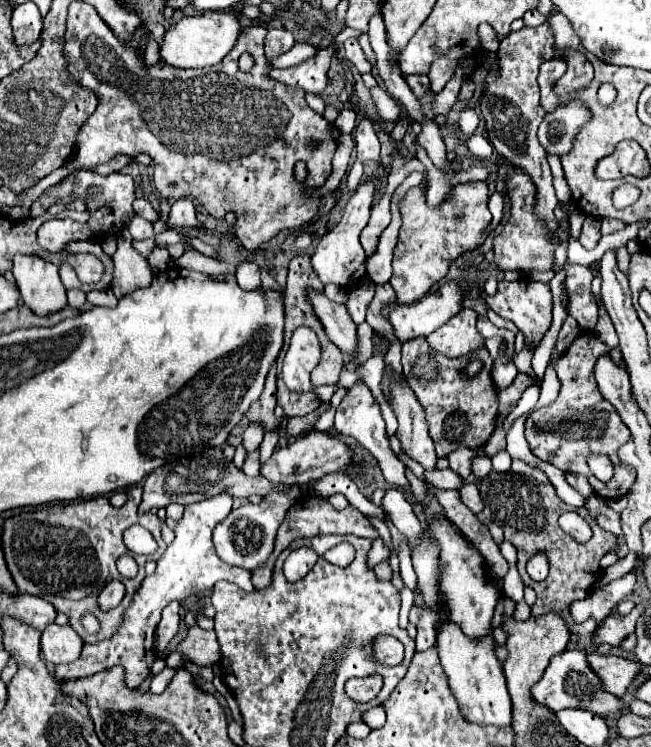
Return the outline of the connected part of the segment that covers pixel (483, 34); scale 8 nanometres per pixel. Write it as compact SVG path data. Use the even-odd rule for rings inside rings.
M480 24L478 26L478 38L480 38L482 50L496 50L498 44L500 44L498 34L496 34L496 30L490 24Z

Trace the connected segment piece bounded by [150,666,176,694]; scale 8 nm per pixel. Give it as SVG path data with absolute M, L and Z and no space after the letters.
M166 666L160 674L156 674L156 676L152 678L152 682L150 682L150 690L156 692L156 694L164 692L164 688L170 684L170 680L174 678L174 674L176 674L176 668L168 668L168 666Z

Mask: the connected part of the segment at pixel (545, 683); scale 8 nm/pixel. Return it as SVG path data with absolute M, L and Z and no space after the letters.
M566 650L558 656L554 656L554 660L546 668L542 680L532 688L532 696L534 696L534 700L538 700L540 704L546 704L554 712L564 710L564 708L582 708L582 710L590 710L598 716L618 718L626 710L626 704L622 698L604 690L602 680L590 668L586 654L582 650Z

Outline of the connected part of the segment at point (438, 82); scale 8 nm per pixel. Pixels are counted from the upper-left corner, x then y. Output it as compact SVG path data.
M445 56L436 59L436 62L430 68L430 72L428 72L430 84L432 84L432 92L440 92L446 86L446 82L454 74L457 65L458 62L456 60L451 60Z

